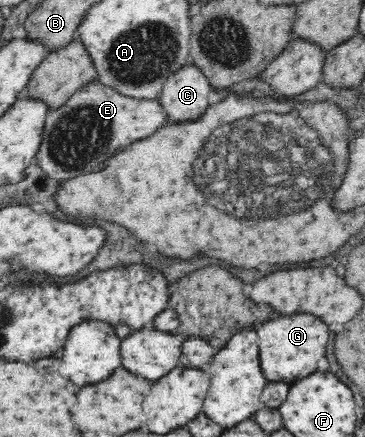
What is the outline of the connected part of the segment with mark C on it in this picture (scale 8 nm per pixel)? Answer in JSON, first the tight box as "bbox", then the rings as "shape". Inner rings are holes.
{"bbox":[158,60,213,122],"shape":[[[189,60],[189,64],[179,68],[165,80],[158,99],[169,119],[179,120],[179,122],[181,120],[191,120],[191,118],[203,114],[205,108],[209,106],[208,96],[212,88],[213,86],[210,84],[208,77],[204,75],[204,72]]]}

